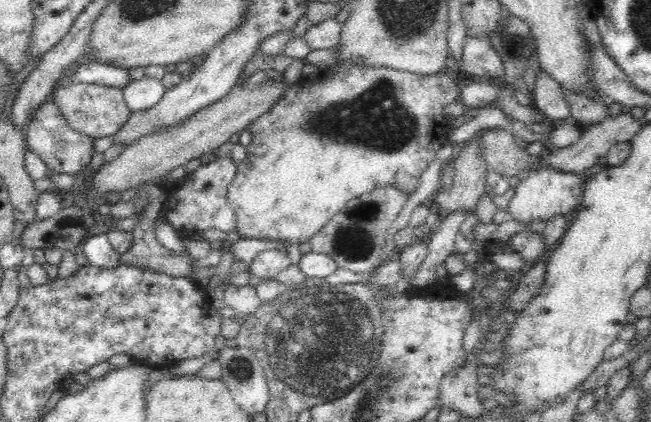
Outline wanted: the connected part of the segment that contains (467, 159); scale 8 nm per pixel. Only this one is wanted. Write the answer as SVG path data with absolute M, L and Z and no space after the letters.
M476 139L466 142L453 162L453 178L450 188L441 189L434 194L434 211L439 216L452 211L474 212L478 201L484 194L486 173L490 169Z

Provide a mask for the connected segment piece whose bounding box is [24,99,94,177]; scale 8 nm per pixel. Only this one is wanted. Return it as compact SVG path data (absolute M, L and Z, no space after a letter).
M50 99L42 102L42 104L40 104L40 106L34 111L34 114L24 128L24 135L26 146L34 151L36 155L40 156L40 158L46 163L46 166L48 166L50 172L71 174L79 177L82 176L82 170L86 170L89 166L93 152L94 138L70 128L66 119L63 117L61 110L56 106L56 103L52 102Z

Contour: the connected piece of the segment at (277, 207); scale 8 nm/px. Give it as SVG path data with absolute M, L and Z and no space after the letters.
M344 63L336 65L337 70L330 71L314 82L304 81L303 79L298 84L290 85L287 91L284 91L282 96L264 114L245 126L246 129L250 130L252 140L245 146L246 157L237 166L237 173L227 190L227 205L236 215L236 231L242 238L273 240L282 242L282 244L298 245L309 242L310 238L316 235L320 228L328 224L332 216L340 212L349 200L362 196L370 190L378 188L378 186L393 184L402 192L410 195L419 186L418 182L420 182L420 176L422 176L424 170L435 160L437 146L443 142L450 120L442 110L444 110L444 106L451 102L458 102L460 94L460 89L453 74L438 71L431 75L419 75L388 67L370 67L358 64L347 66Z

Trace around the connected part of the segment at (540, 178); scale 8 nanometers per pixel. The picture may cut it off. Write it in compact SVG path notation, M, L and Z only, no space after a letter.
M538 165L518 183L514 196L508 202L510 218L530 226L536 220L547 221L554 215L565 216L581 204L583 186L582 175L574 171L562 171L546 165Z

